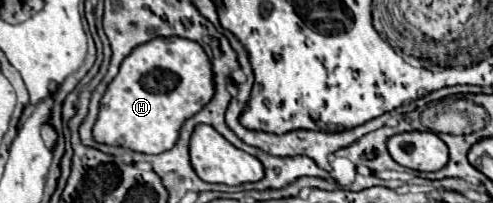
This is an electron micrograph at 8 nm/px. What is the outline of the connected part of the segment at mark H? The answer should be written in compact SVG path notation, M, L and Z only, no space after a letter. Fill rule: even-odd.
M158 37L138 45L122 61L120 73L102 97L92 133L98 143L158 155L176 145L184 121L194 117L212 97L214 73L204 49L190 39Z

